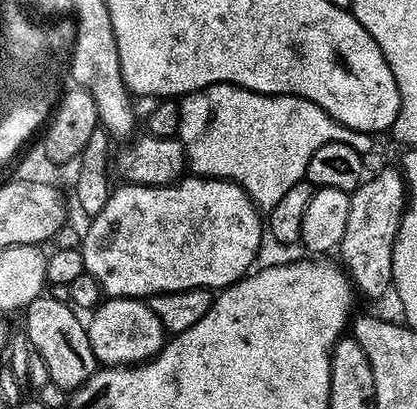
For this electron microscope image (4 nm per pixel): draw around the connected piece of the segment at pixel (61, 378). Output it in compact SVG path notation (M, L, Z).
M43 297L32 304L25 312L25 333L31 348L44 357L48 365L51 384L64 392L73 393L83 387L99 370L100 364L90 344L90 332L85 322L78 320L79 312L69 303L61 303L49 297Z

